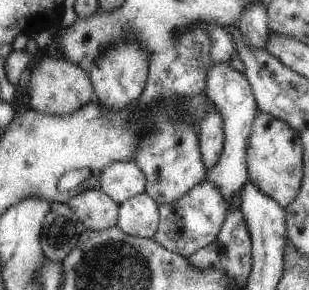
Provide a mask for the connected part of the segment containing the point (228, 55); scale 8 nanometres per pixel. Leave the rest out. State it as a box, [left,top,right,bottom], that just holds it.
[136,23,236,107]

